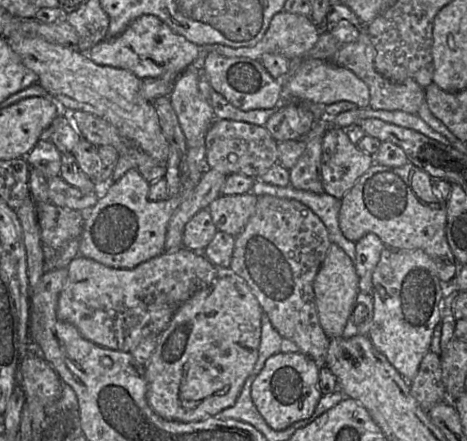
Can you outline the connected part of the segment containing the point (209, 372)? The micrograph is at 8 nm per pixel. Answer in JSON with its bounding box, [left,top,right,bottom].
[145,270,263,422]

